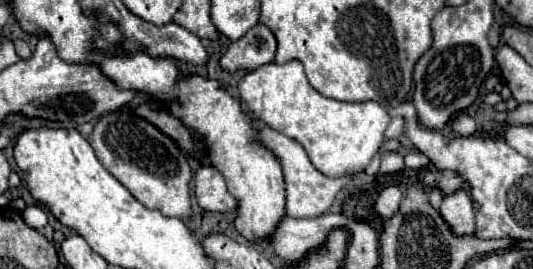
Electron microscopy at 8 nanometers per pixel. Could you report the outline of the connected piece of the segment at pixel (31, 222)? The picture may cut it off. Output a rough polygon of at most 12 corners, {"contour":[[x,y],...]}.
{"contour":[[27,207],[23,219],[33,229],[47,225],[47,213],[41,207]]}

